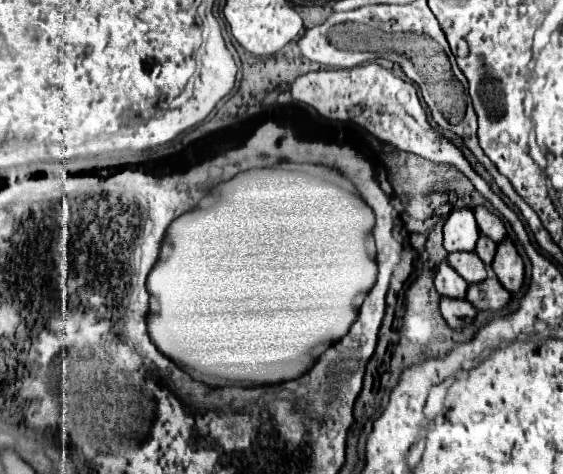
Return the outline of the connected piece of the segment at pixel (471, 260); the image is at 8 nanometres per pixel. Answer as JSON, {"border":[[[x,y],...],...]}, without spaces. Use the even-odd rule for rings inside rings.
{"border":[[[452,252],[452,254],[448,254],[448,262],[450,262],[450,266],[454,266],[454,270],[458,270],[458,274],[468,284],[480,282],[482,278],[488,276],[486,266],[478,258],[476,252]]]}

